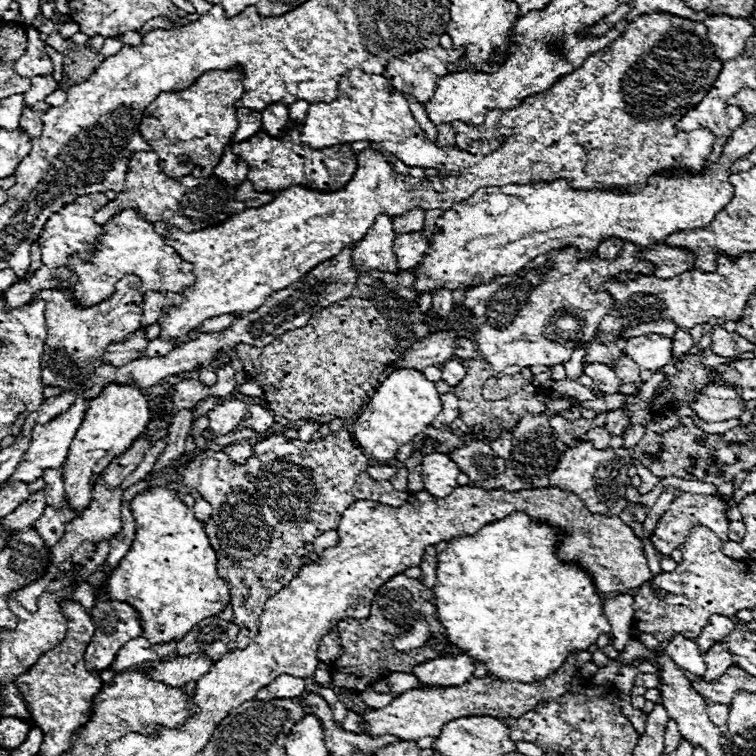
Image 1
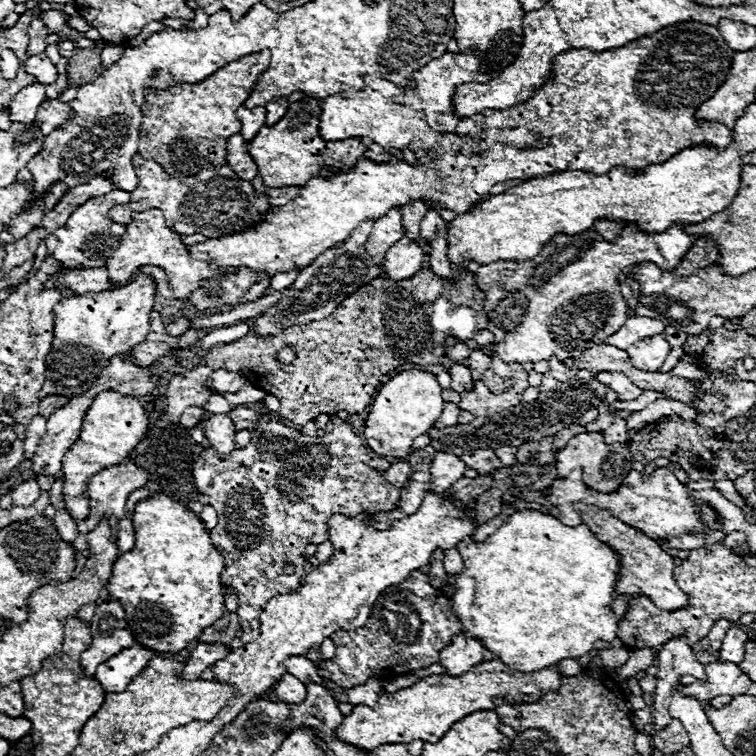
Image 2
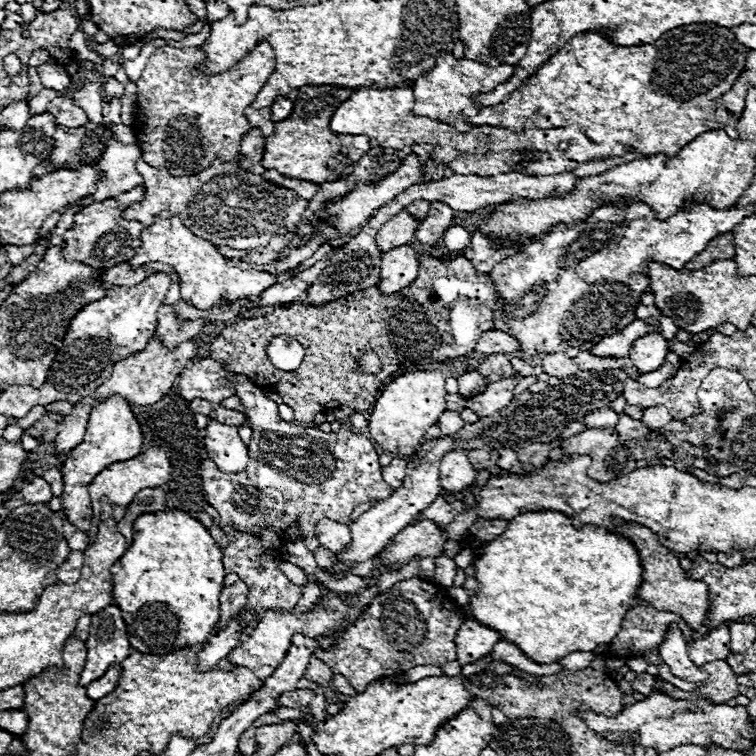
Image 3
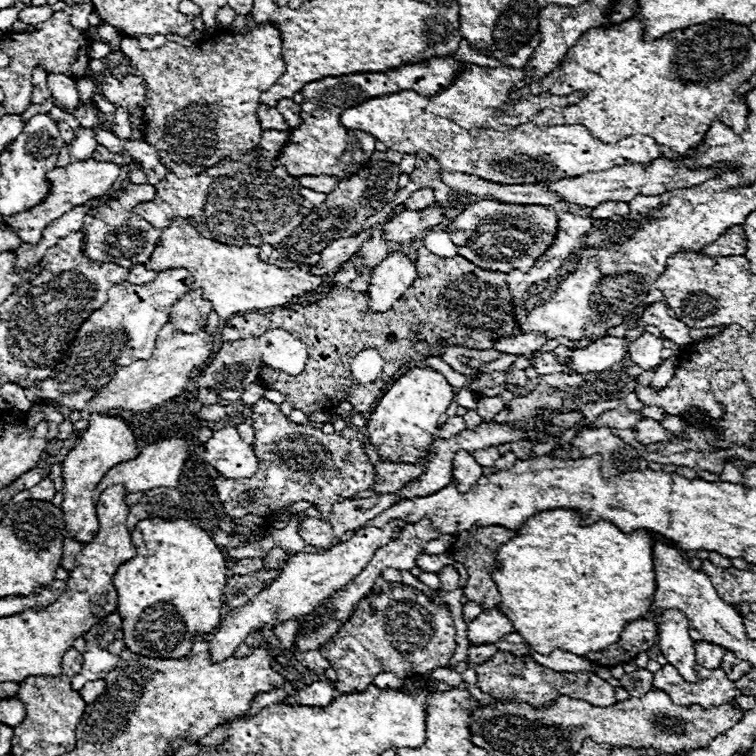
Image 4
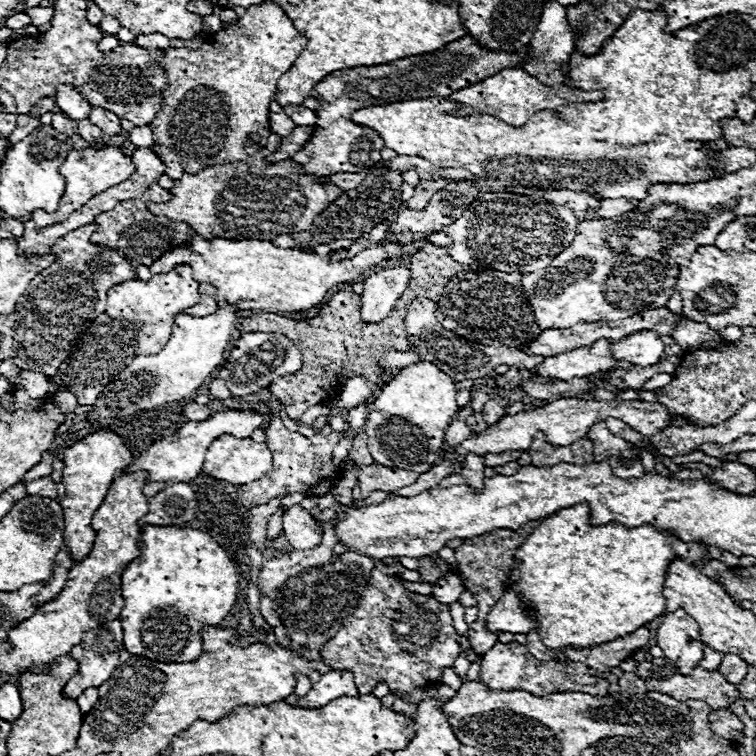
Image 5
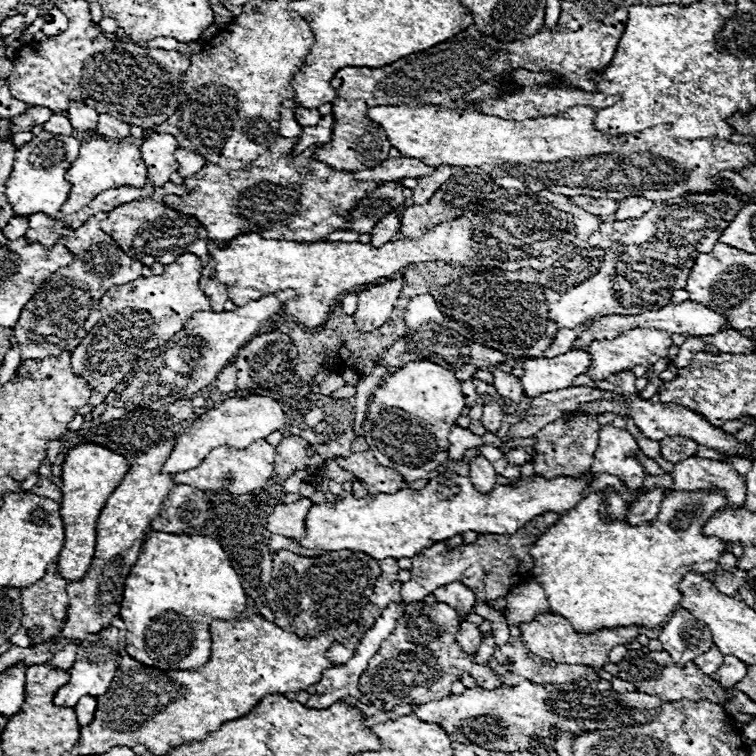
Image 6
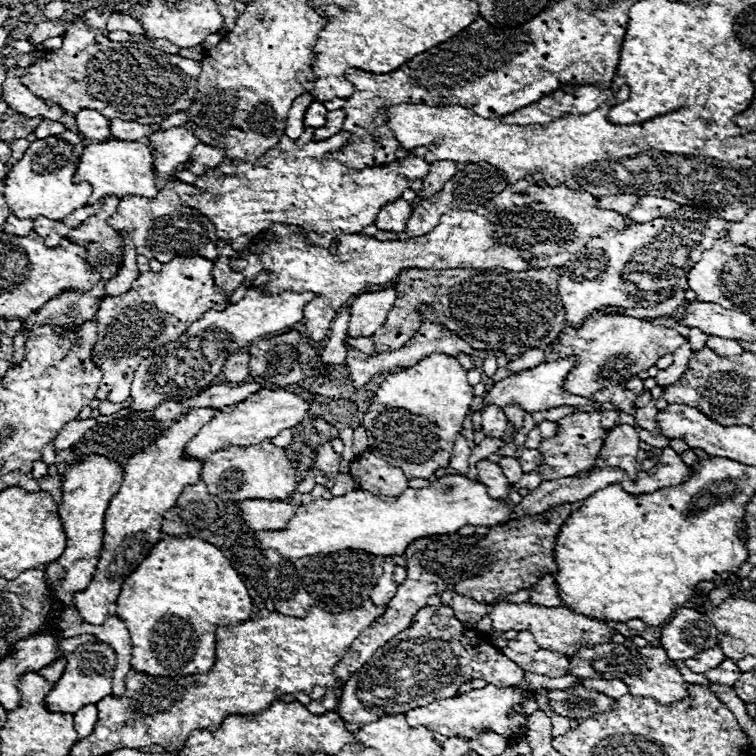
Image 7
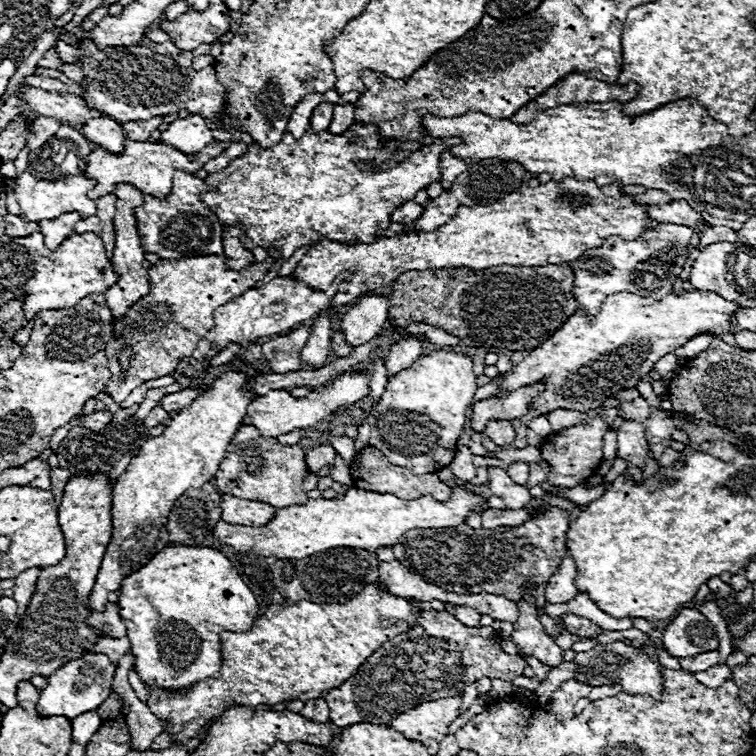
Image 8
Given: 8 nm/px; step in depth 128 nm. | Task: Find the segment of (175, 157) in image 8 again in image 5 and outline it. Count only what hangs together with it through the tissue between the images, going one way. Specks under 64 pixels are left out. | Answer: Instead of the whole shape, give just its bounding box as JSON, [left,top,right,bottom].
[32,146,134,230]

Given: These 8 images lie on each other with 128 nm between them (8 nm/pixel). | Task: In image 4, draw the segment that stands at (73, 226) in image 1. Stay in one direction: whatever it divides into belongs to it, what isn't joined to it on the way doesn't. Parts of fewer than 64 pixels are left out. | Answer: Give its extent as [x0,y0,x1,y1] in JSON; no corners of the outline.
[82,184,162,268]

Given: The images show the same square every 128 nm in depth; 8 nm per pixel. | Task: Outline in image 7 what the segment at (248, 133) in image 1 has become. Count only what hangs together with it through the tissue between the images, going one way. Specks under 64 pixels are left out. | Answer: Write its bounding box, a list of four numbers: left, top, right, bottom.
[284,94,312,140]

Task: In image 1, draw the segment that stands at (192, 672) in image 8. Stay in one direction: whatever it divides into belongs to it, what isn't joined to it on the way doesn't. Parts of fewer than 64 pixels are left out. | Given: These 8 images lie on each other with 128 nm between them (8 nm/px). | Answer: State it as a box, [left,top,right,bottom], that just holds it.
[106,488,230,644]

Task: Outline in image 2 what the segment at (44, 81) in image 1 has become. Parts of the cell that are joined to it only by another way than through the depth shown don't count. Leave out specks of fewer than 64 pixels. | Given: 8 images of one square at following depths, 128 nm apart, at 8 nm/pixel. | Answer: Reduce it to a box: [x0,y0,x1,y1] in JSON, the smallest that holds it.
[10,82,46,124]

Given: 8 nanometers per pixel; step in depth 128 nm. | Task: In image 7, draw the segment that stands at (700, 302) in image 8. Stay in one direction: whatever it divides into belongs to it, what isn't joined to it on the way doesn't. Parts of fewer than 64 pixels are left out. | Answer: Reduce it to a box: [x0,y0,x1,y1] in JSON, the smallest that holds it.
[546,312,684,396]

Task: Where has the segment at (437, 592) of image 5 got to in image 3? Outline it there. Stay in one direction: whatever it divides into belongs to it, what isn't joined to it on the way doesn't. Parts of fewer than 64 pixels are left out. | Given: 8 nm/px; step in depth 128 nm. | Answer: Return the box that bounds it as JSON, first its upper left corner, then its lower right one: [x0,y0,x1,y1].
[432,556,456,588]

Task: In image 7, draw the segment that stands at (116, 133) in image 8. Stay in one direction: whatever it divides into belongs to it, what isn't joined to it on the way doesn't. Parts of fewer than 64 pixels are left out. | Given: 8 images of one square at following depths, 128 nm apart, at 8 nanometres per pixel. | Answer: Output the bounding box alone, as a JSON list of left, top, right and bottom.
[74,110,110,140]

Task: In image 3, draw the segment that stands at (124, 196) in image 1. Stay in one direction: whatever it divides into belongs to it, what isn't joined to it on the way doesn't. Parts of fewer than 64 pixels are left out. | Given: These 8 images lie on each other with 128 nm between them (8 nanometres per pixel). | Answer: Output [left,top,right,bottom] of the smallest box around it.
[122,158,308,250]

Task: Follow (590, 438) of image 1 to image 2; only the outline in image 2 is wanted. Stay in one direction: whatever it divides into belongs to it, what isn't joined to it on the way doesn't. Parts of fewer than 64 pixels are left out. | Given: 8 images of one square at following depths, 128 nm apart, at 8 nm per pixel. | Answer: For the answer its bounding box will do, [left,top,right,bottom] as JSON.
[604,418,628,442]

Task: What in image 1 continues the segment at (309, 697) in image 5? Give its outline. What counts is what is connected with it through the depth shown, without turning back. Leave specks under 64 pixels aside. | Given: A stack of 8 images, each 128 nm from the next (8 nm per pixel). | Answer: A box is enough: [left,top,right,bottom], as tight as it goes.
[258,678,306,700]

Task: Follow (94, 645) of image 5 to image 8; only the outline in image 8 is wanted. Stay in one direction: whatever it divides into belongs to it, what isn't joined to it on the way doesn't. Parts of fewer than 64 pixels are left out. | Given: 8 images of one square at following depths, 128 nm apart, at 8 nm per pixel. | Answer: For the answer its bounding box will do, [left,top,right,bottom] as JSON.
[36,652,116,720]

